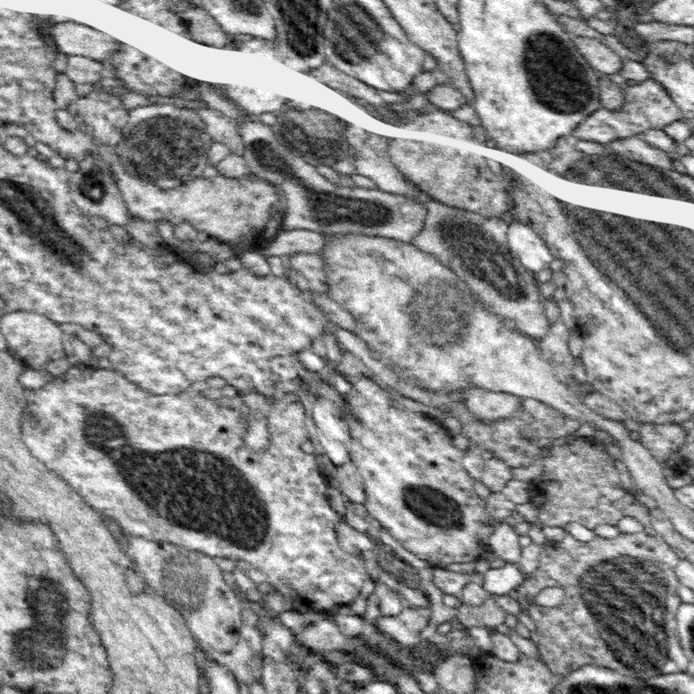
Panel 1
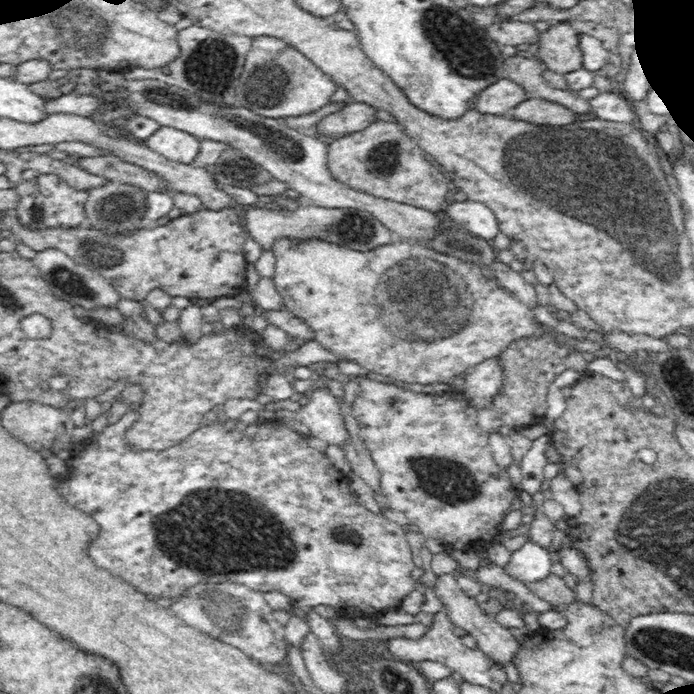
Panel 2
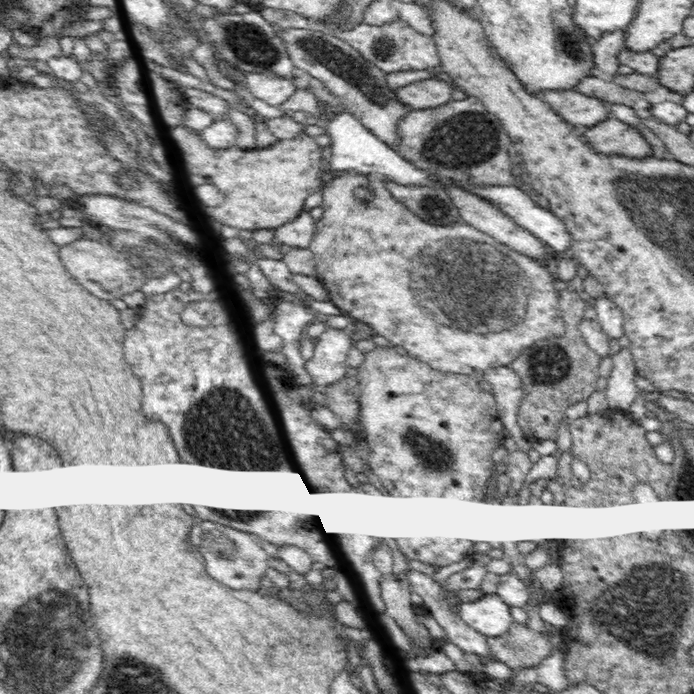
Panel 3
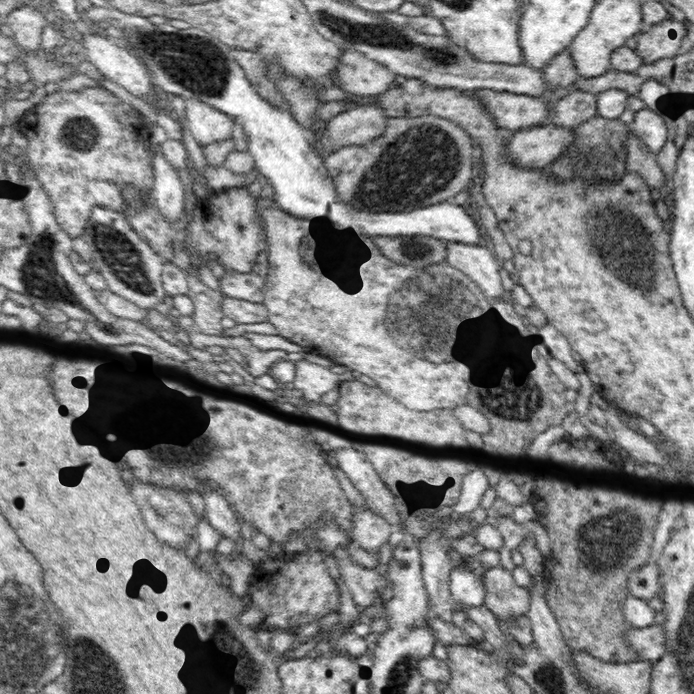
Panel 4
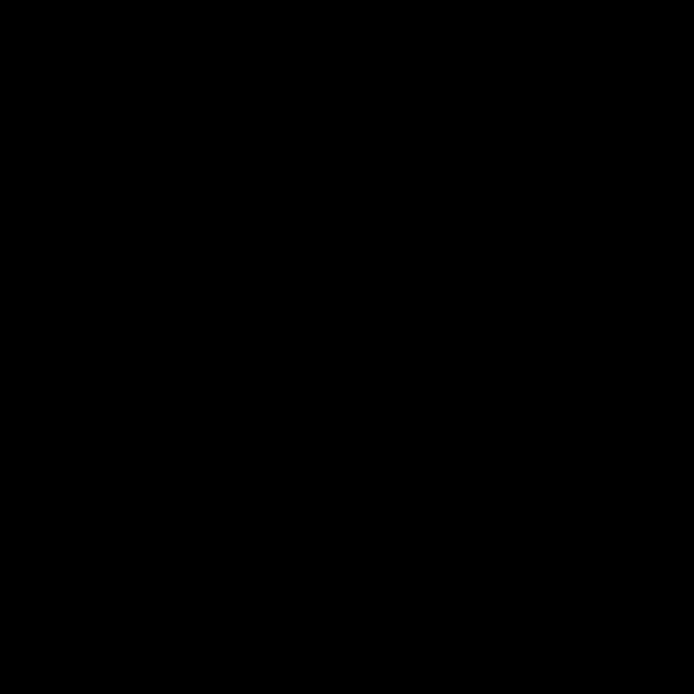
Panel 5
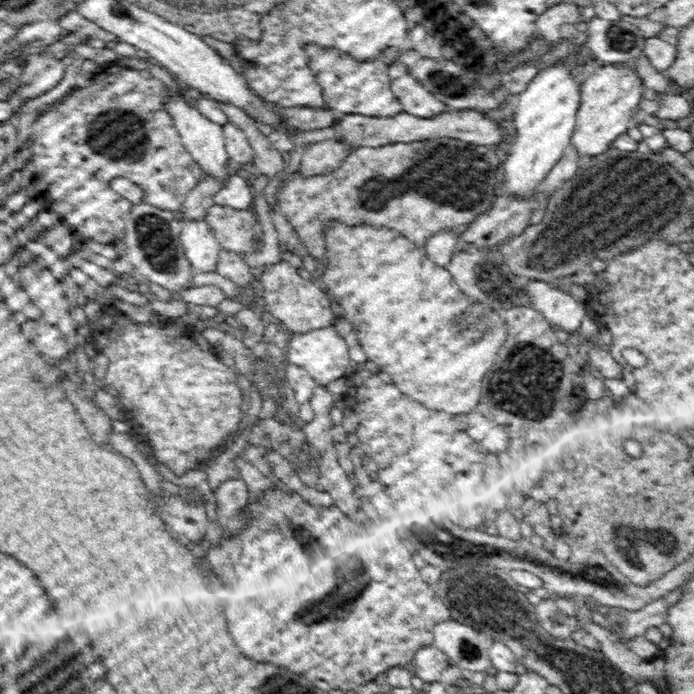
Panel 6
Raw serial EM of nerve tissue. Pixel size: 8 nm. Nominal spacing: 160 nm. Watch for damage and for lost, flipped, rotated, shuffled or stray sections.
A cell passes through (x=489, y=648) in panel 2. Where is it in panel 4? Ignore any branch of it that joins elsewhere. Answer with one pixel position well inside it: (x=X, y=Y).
(x=370, y=530)

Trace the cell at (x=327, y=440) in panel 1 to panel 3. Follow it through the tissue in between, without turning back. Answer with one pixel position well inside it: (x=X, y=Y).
(x=328, y=366)

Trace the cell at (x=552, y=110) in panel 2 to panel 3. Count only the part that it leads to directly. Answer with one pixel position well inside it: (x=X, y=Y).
(x=616, y=138)

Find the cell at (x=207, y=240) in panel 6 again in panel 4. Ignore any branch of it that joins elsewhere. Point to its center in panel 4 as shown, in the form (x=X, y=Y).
(x=169, y=193)

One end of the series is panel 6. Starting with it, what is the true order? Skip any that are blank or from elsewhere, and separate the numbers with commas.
6, 4, 3, 2, 1

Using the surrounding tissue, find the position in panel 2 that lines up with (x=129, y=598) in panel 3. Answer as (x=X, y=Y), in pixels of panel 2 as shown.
(x=159, y=680)

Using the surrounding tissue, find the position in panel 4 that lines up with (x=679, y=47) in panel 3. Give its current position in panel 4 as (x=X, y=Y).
(x=644, y=32)

